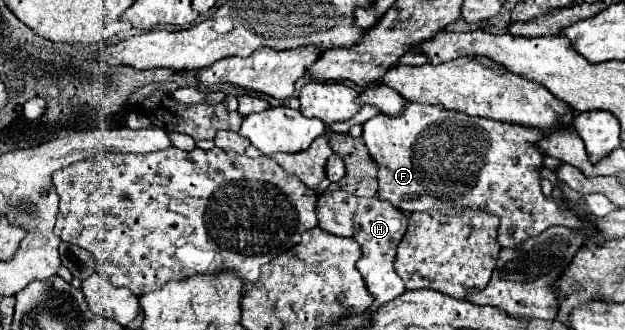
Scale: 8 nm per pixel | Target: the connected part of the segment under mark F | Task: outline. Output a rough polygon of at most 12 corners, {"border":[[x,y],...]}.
{"border":[[409,102],[363,124],[381,200],[479,208],[497,244],[581,228],[541,192],[549,136]]}

